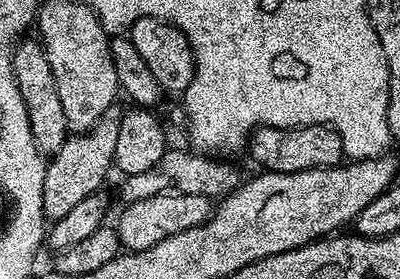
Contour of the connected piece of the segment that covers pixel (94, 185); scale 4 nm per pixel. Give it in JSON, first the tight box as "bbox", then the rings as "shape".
{"bbox":[43,108,118,221],"shape":[[[110,108],[99,116],[98,123],[91,126],[91,128],[73,134],[64,145],[51,156],[47,162],[46,179],[43,180],[43,209],[44,216],[47,220],[53,221],[67,215],[71,208],[77,203],[89,197],[90,194],[97,192],[101,187],[109,169],[113,168],[116,157],[116,149],[118,145],[118,135],[110,137]]]}

